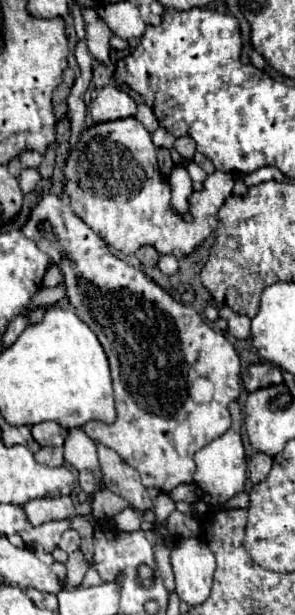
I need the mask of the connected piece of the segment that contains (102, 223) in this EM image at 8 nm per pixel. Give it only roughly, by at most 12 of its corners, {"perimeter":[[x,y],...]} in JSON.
{"perimeter":[[137,118],[93,124],[65,160],[71,210],[121,254],[183,258],[213,234],[231,174],[171,208]]}

